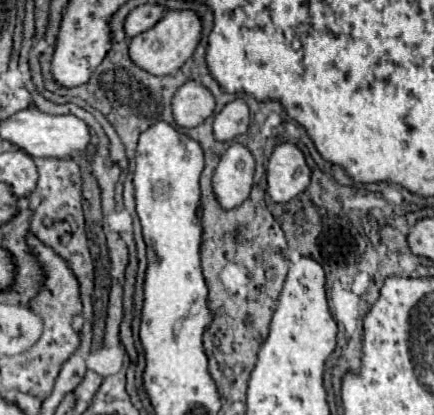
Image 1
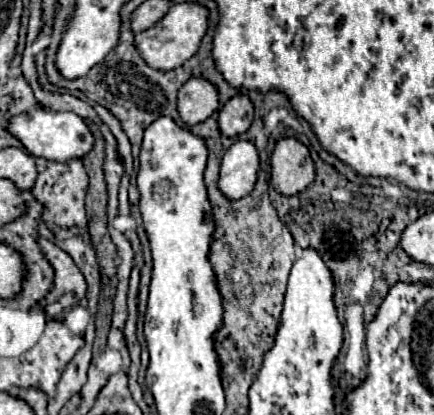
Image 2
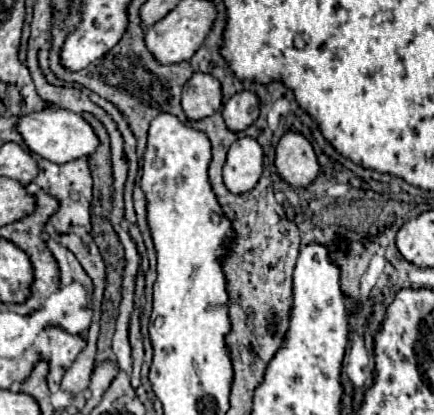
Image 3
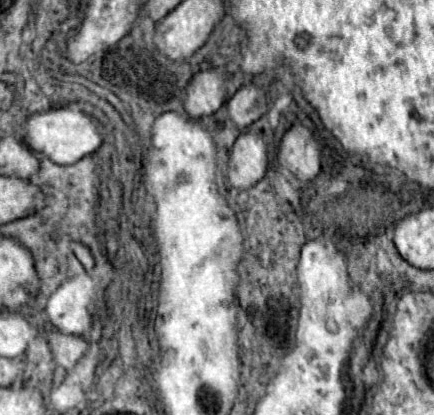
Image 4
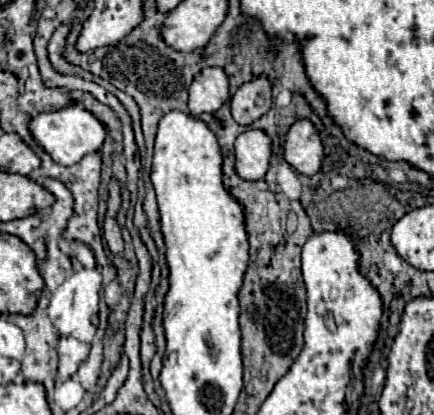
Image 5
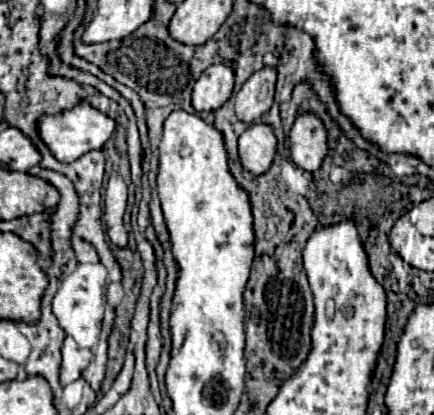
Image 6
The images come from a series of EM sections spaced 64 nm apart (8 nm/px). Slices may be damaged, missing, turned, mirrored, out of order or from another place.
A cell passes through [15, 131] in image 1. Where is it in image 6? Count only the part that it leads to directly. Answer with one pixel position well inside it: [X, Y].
[69, 136]

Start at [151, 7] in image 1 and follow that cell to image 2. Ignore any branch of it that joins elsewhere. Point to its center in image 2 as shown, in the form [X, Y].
[154, 10]

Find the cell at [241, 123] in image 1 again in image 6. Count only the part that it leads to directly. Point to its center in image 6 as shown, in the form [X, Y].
[257, 96]

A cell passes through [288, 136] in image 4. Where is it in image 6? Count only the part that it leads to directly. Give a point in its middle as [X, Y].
[309, 137]

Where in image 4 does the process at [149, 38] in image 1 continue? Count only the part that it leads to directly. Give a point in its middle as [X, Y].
[184, 31]

